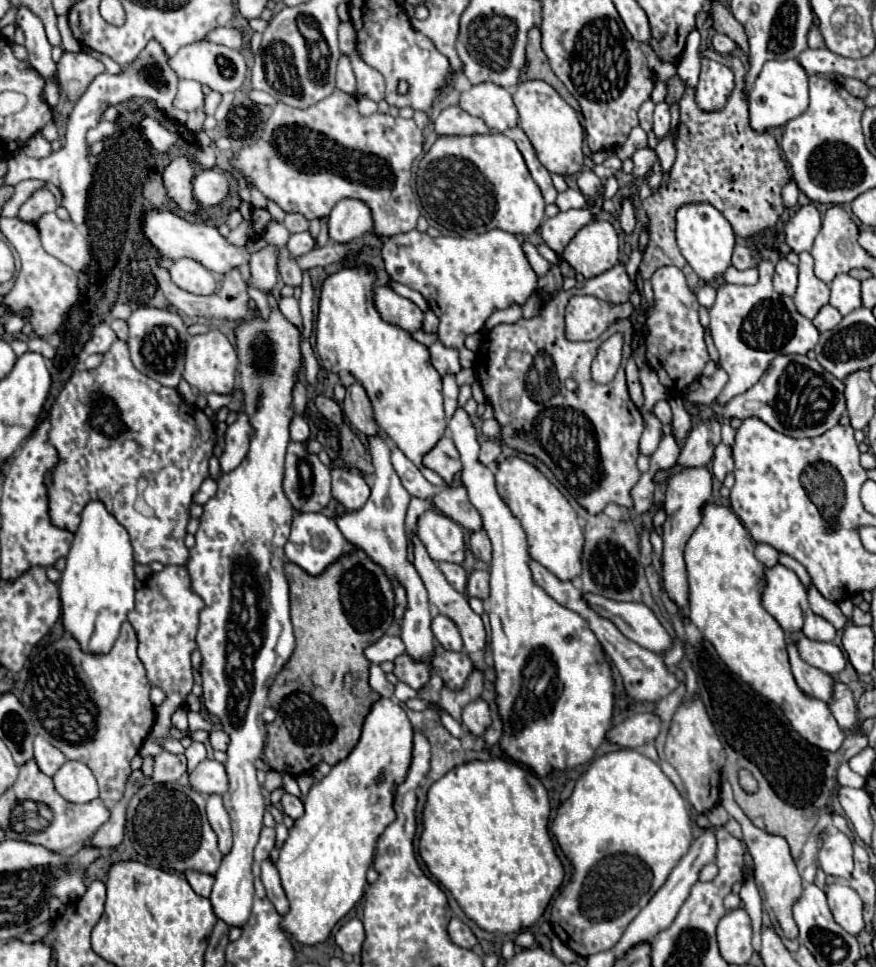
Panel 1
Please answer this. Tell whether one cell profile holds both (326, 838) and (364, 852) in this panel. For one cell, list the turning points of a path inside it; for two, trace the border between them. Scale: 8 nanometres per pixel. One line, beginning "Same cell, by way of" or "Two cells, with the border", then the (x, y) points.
Same cell, by way of (344, 848)

